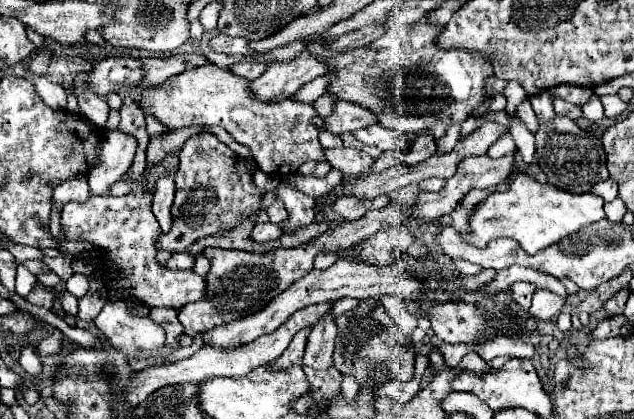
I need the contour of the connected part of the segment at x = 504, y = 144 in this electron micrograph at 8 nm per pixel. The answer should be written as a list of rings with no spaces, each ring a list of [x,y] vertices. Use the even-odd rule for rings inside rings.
[[[504,135],[502,139],[498,139],[490,149],[488,149],[488,157],[496,159],[496,157],[502,157],[506,153],[514,153],[516,147],[514,147],[514,141],[510,135]]]

